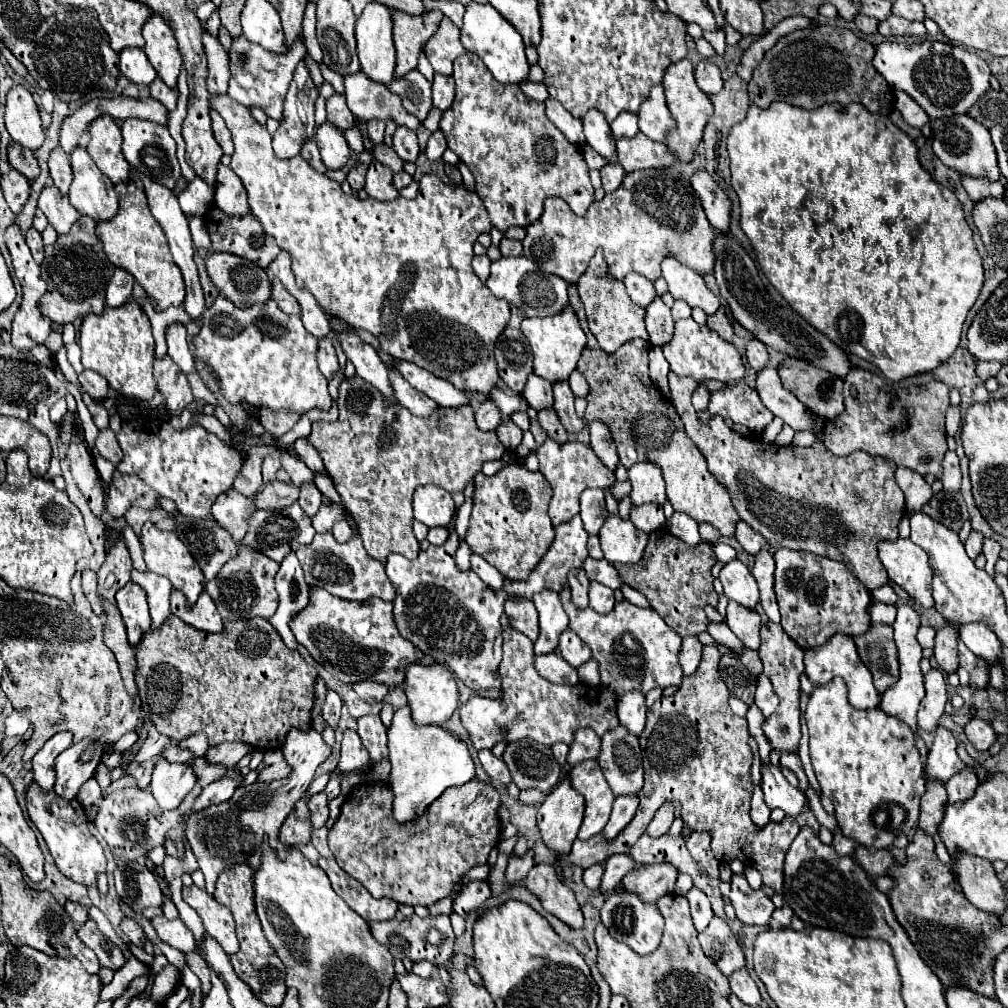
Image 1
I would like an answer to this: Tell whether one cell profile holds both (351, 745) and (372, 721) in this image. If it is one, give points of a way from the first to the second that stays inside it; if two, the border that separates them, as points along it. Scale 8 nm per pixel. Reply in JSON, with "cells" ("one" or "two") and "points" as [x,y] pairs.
{"cells":"two","points":[[355,728],[362,740],[363,748],[366,748],[366,751],[370,754],[373,764]]}

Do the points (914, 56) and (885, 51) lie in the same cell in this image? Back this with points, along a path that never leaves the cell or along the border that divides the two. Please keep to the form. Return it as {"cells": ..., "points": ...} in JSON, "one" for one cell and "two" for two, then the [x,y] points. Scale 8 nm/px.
{"cells":"one","points":[[899,57]]}

